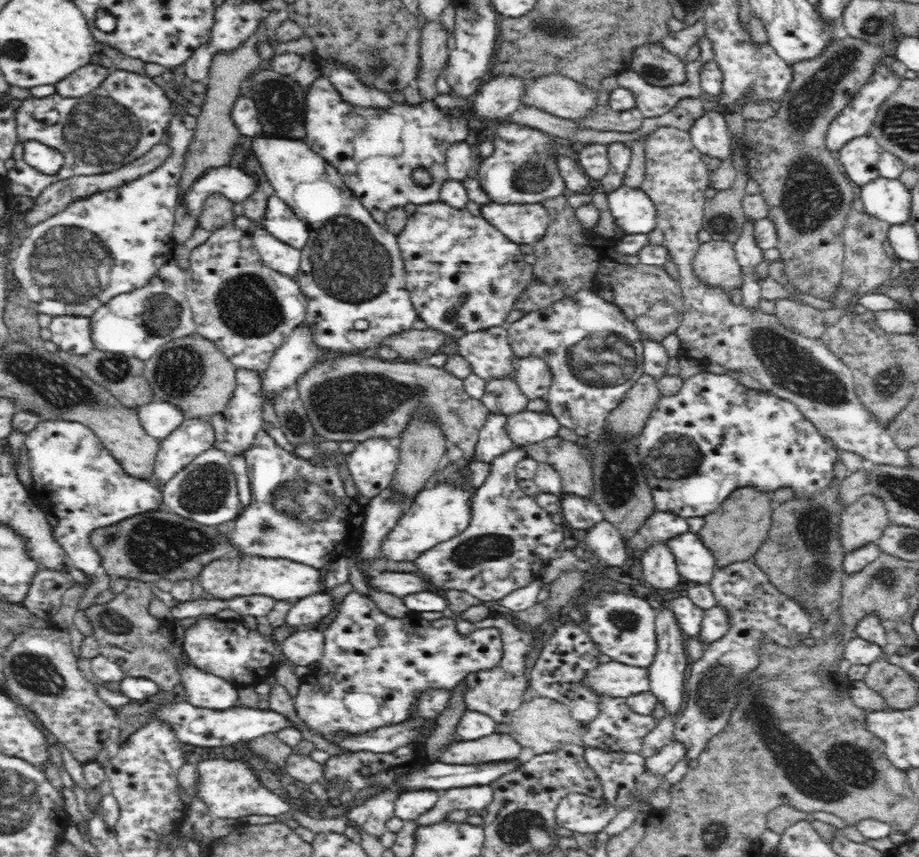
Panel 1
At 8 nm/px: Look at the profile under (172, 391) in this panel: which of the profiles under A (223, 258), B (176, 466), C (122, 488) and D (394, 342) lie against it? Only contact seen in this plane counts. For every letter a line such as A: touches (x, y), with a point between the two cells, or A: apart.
A: touches (218, 348)
B: touches (194, 418)
C: apart
D: apart

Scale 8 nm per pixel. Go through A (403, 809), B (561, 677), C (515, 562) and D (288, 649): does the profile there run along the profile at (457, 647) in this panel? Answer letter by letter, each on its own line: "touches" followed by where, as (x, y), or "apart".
A: apart
B: apart
C: apart
D: touches (323, 644)

